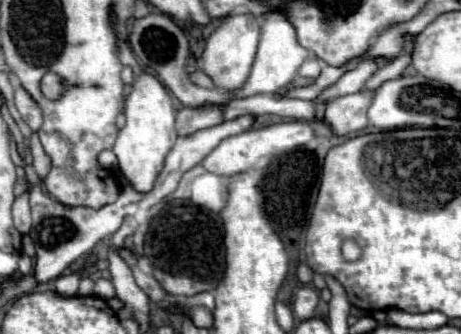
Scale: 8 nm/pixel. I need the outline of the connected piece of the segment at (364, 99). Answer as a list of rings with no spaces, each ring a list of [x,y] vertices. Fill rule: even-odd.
[[[356,92],[352,96],[336,98],[326,106],[322,122],[336,134],[346,136],[350,132],[360,132],[368,126],[366,110],[372,100],[372,92]]]

